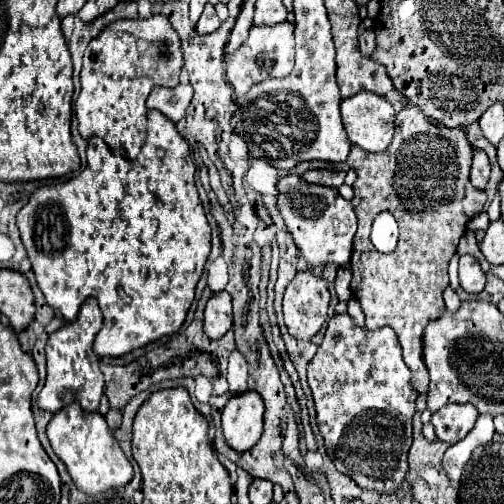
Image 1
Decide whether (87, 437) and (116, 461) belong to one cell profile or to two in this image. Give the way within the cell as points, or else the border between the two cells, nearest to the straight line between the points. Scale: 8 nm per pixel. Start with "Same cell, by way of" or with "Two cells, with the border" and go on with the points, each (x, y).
Same cell, by way of (104, 449)

